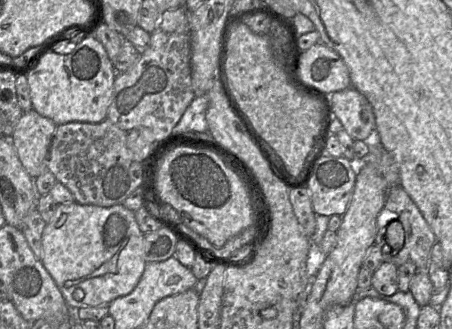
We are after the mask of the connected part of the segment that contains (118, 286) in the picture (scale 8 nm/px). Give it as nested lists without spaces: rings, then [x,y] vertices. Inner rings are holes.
[[[77,202],[58,204],[42,233],[41,262],[73,311],[88,306],[109,305],[114,299],[131,293],[144,272],[147,263],[144,233],[137,224],[134,211],[123,204],[109,207]]]

